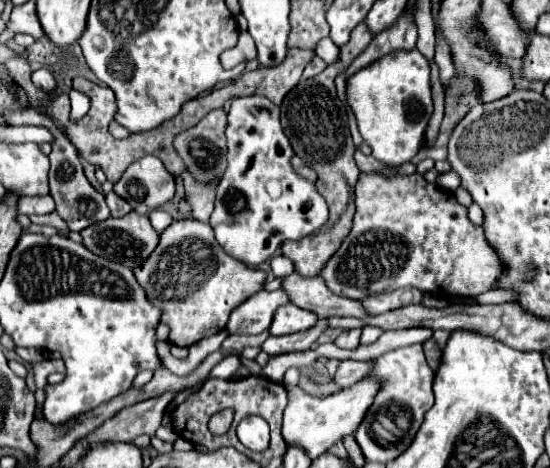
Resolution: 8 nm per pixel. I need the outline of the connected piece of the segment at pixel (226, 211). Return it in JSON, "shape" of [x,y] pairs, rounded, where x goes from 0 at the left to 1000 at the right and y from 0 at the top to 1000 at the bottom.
{"shape":[[[435,205],[420,218],[420,239],[413,244],[413,363],[395,397],[391,449],[384,457],[384,487],[391,491],[395,517],[413,543],[453,568],[471,568],[489,556],[507,521],[518,513],[544,513],[562,504],[569,491],[591,479],[595,436],[587,419],[573,406],[573,393],[540,376],[525,350],[533,316],[518,295],[507,265],[507,226],[500,226],[482,205]]]}

